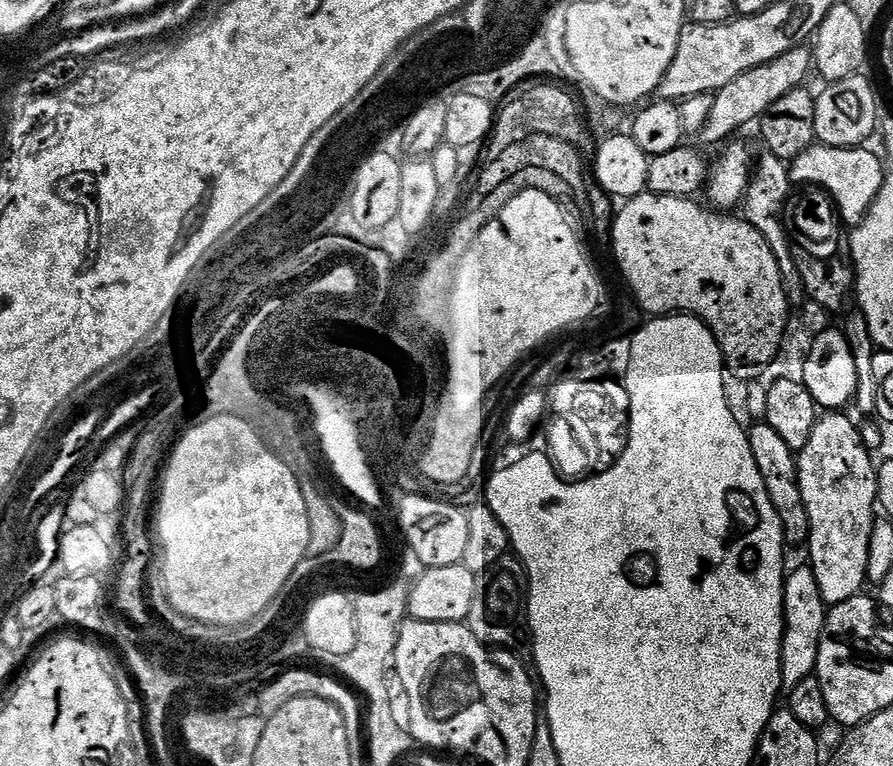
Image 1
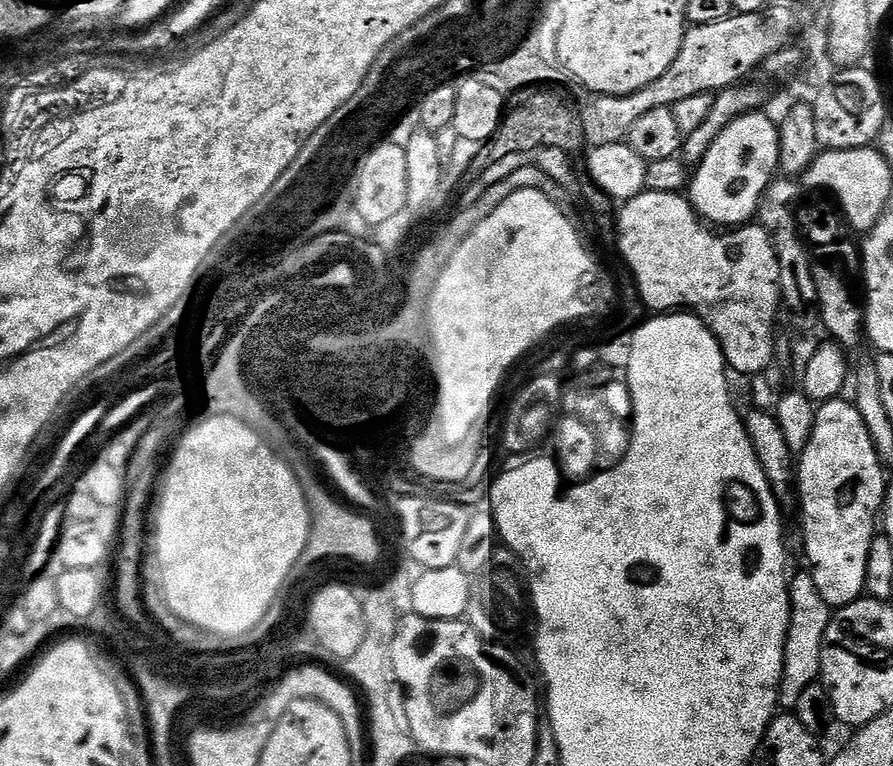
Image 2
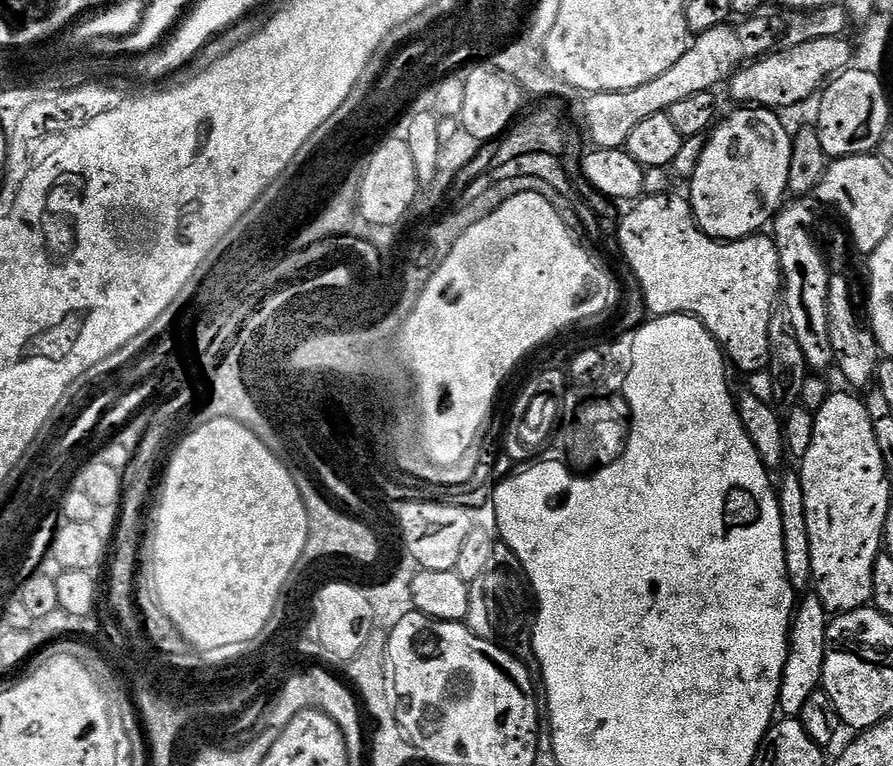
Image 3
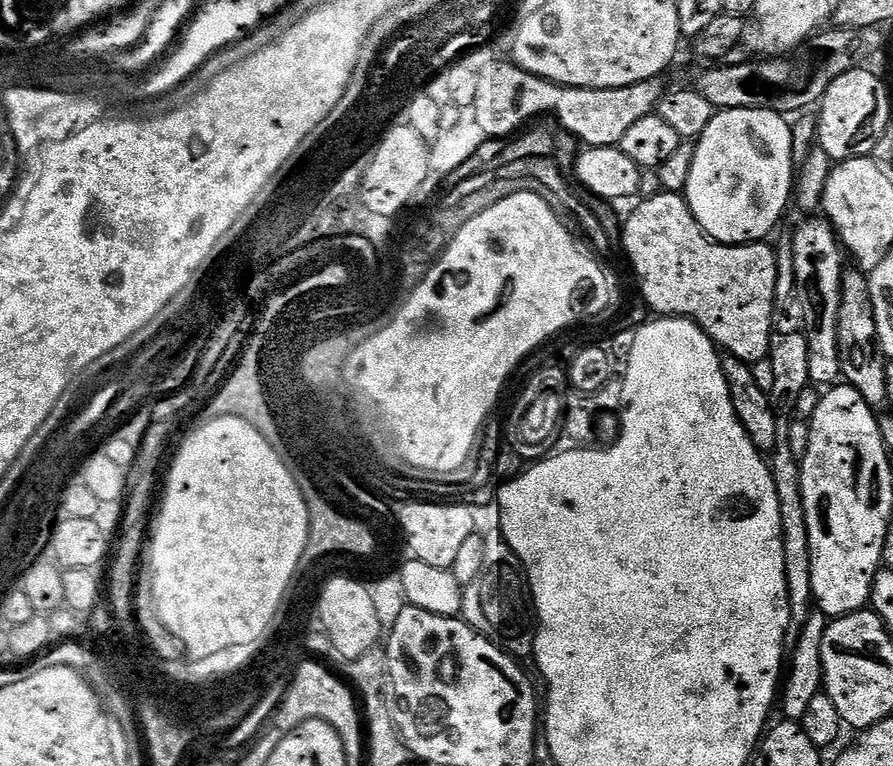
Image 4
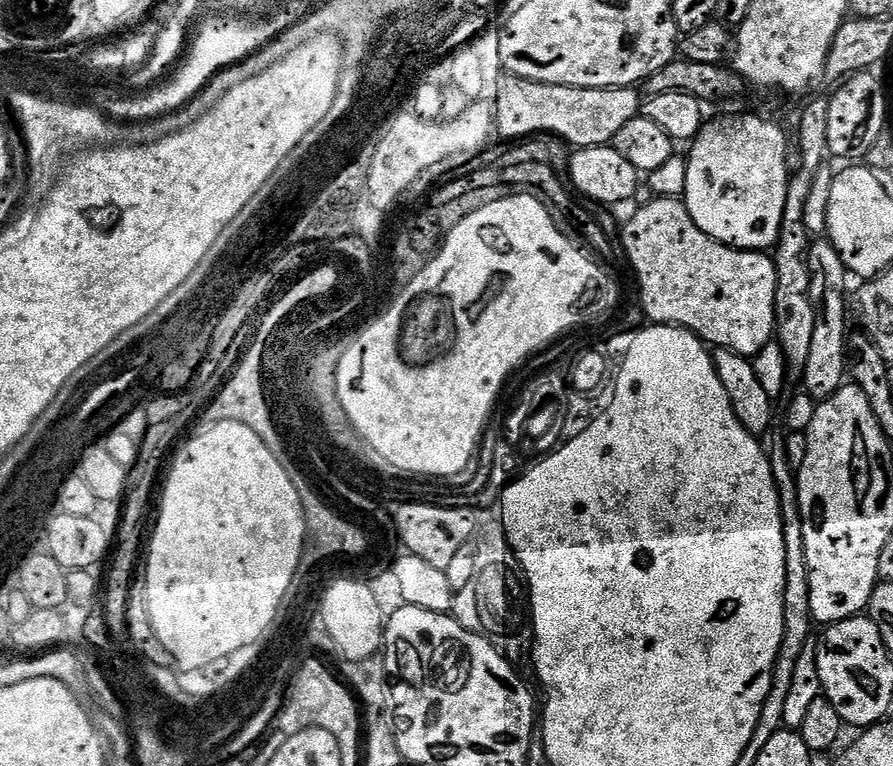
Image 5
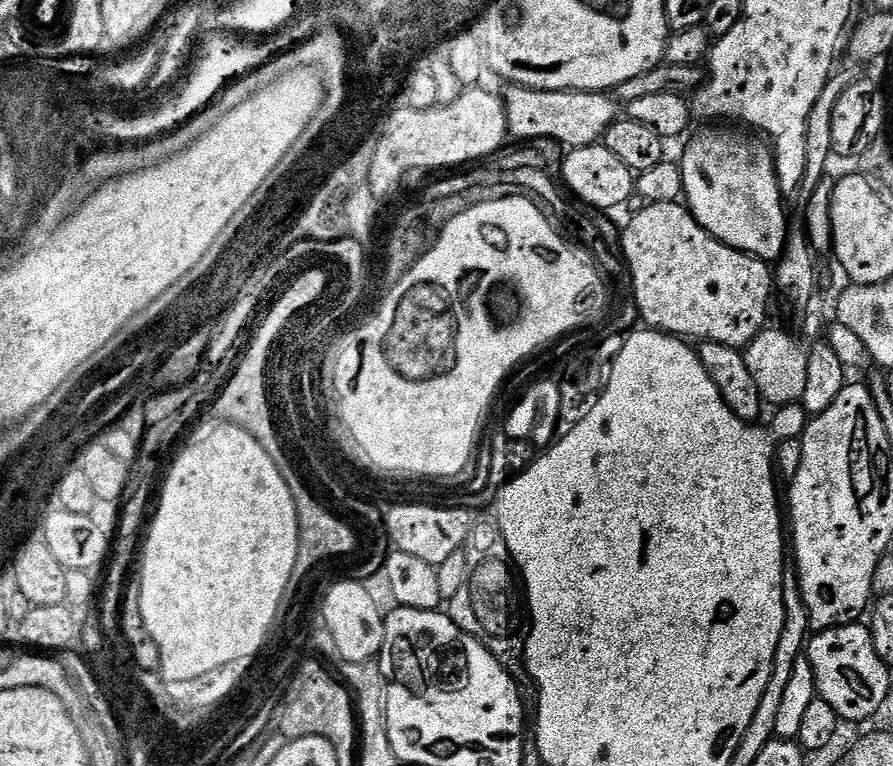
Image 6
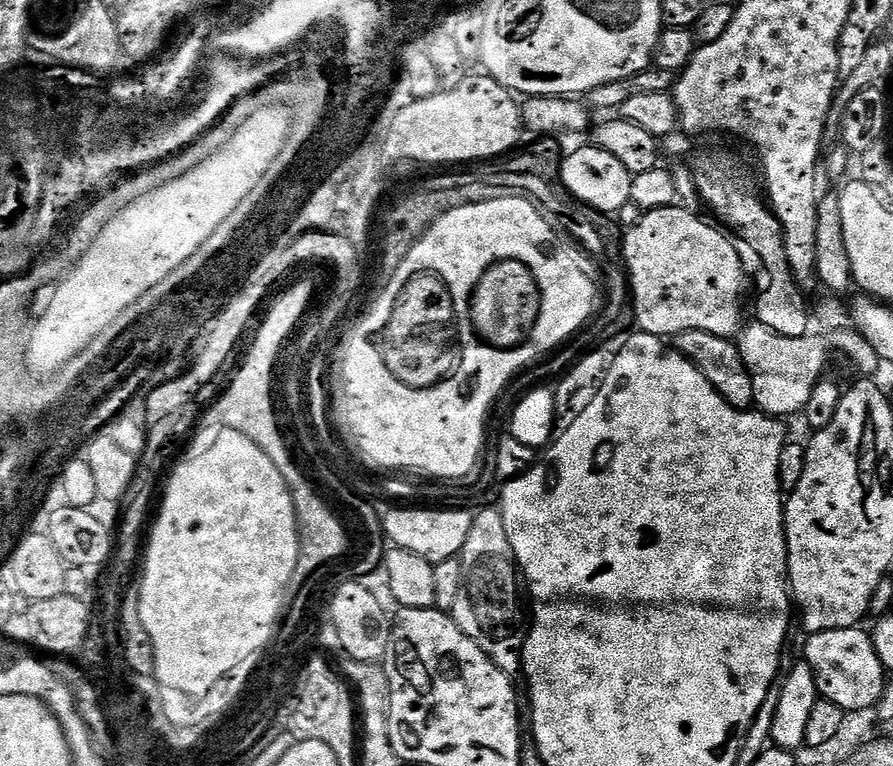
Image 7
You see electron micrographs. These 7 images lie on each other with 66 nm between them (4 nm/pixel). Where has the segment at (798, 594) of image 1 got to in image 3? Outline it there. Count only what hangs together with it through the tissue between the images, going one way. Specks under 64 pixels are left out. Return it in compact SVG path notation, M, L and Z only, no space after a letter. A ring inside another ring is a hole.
M804 594L799 597L792 618L792 627L788 629L788 657L782 670L780 683L779 711L785 717L799 717L806 698L821 687L826 662L826 630L830 614L824 609L823 602L815 594Z

